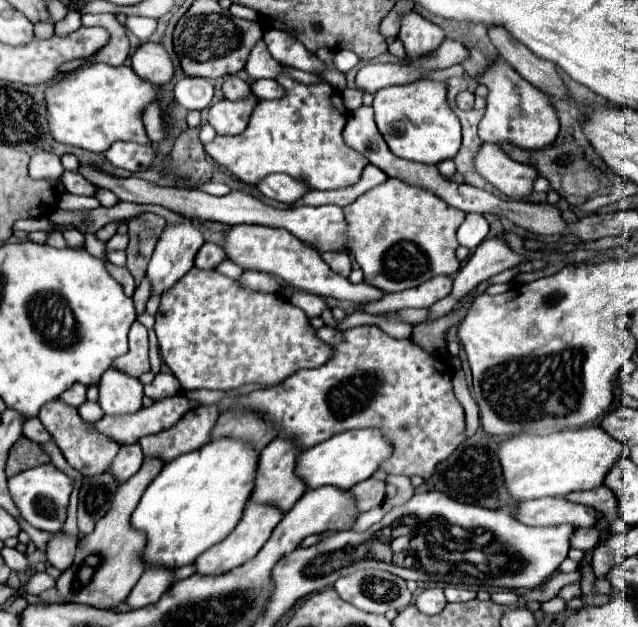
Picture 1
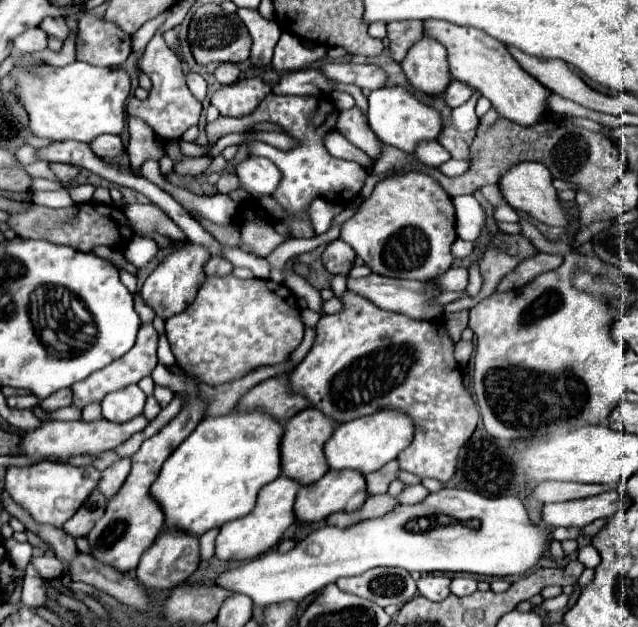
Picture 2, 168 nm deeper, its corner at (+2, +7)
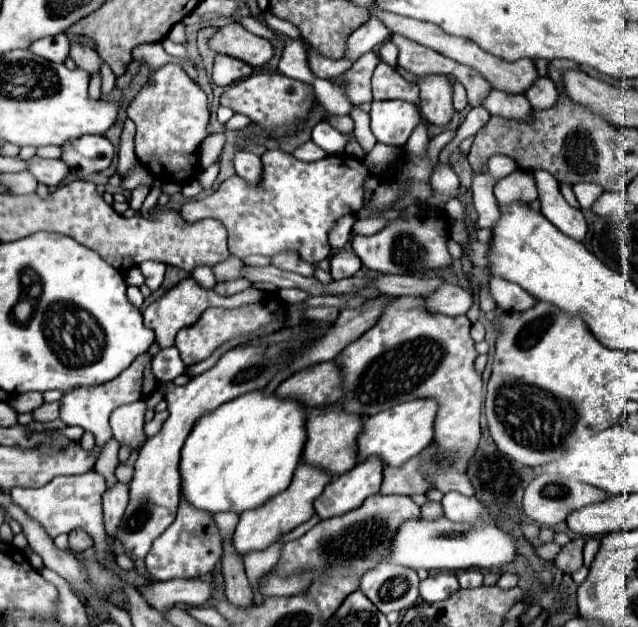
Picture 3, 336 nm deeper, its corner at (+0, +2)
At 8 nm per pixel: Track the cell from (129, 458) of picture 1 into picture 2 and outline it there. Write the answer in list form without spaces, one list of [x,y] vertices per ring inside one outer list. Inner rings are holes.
[[[122,458],[116,464],[112,464],[108,470],[102,472],[98,490],[106,496],[106,500],[112,500],[118,494],[118,490],[124,484],[128,472],[130,472],[130,458]]]

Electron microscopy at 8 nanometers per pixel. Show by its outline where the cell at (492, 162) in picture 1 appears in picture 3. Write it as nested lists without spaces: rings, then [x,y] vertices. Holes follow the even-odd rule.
[[[536,171],[536,189],[538,189],[538,201],[540,201],[540,213],[556,225],[562,233],[568,237],[582,241],[586,237],[588,225],[580,209],[574,209],[566,203],[566,199],[560,193],[558,181],[548,171]]]

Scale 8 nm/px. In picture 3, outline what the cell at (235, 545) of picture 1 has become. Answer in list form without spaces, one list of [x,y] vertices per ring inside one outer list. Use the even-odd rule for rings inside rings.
[[[306,463],[298,465],[298,469],[294,471],[292,483],[286,491],[274,495],[266,505],[254,509],[254,511],[246,511],[240,515],[240,521],[236,525],[234,537],[232,537],[232,545],[240,555],[246,555],[250,551],[264,551],[266,547],[270,547],[272,543],[280,541],[286,533],[290,533],[292,529],[296,529],[298,525],[306,523],[312,515],[314,515],[314,499],[322,493],[324,485],[330,481],[330,475],[322,469],[310,467]]]

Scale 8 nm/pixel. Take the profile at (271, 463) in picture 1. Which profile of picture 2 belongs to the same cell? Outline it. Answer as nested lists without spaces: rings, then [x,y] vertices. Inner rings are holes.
[[[306,408],[292,416],[292,420],[286,422],[286,432],[282,438],[282,474],[288,478],[298,480],[300,484],[312,484],[320,480],[330,468],[326,464],[324,456],[324,444],[332,436],[332,430],[336,428],[336,420],[328,420],[320,410],[316,408]]]

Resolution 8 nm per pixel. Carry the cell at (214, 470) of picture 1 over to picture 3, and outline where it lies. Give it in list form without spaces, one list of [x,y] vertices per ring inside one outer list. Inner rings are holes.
[[[250,391],[242,397],[236,397],[234,401],[220,405],[216,411],[200,417],[188,435],[180,457],[182,497],[192,507],[212,515],[224,511],[234,511],[240,515],[244,511],[258,509],[270,497],[282,493],[290,485],[292,473],[300,463],[304,443],[304,407],[298,401],[294,403],[292,399],[278,399],[260,391]]]

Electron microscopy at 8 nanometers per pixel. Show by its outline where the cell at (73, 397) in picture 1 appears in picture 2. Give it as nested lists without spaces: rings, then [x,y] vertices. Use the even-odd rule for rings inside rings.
[[[66,388],[66,390],[58,390],[58,392],[54,392],[54,394],[50,394],[48,398],[44,398],[42,402],[40,402],[40,406],[44,408],[44,410],[58,410],[58,408],[64,408],[64,406],[70,406],[72,404],[72,392]]]

